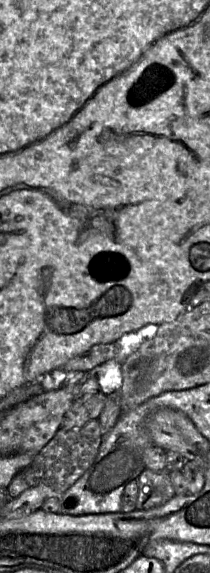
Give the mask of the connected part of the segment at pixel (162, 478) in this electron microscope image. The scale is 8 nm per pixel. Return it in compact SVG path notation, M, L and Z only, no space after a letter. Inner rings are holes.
M144 469L137 482L139 495L136 510L149 510L162 506L175 495L168 471L154 472Z

